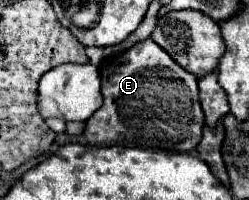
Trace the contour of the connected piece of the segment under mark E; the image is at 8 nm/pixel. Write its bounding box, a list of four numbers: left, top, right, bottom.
[84,39,204,151]

